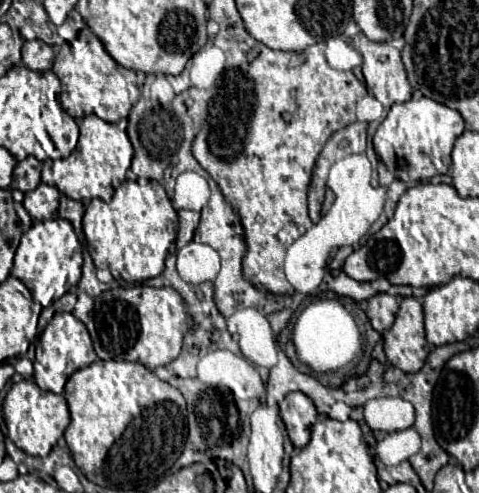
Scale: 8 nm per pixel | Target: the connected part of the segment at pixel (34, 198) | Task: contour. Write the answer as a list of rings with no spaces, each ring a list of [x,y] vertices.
[[[40,183],[34,191],[24,195],[22,203],[34,221],[46,221],[46,219],[54,217],[56,209],[58,209],[58,197],[60,197],[60,193],[56,187]]]

